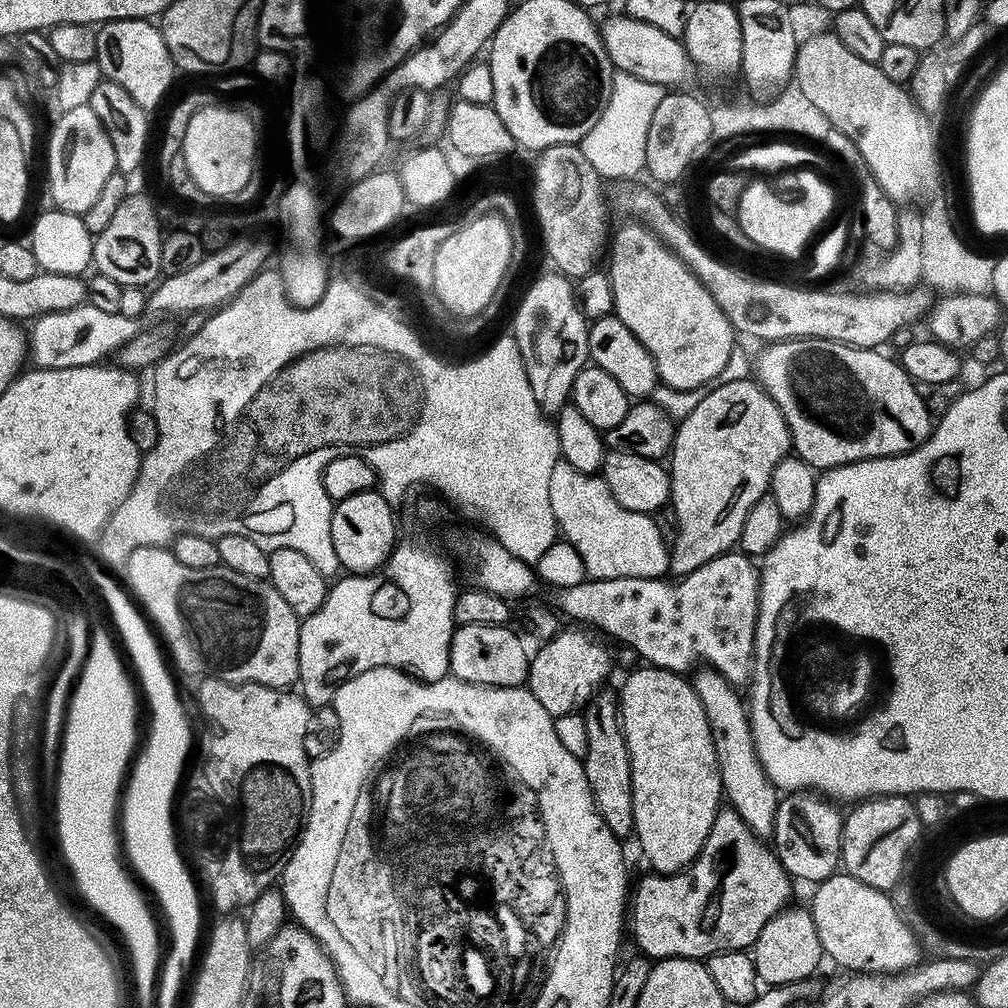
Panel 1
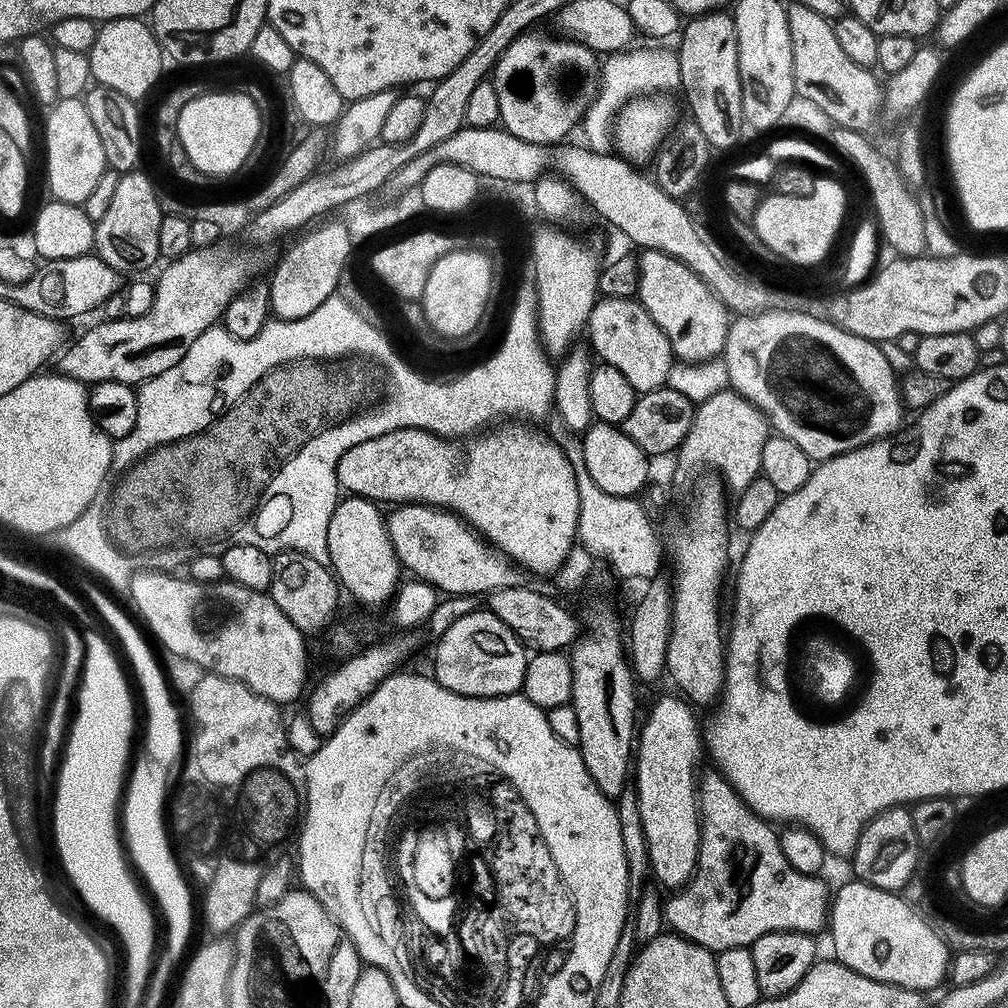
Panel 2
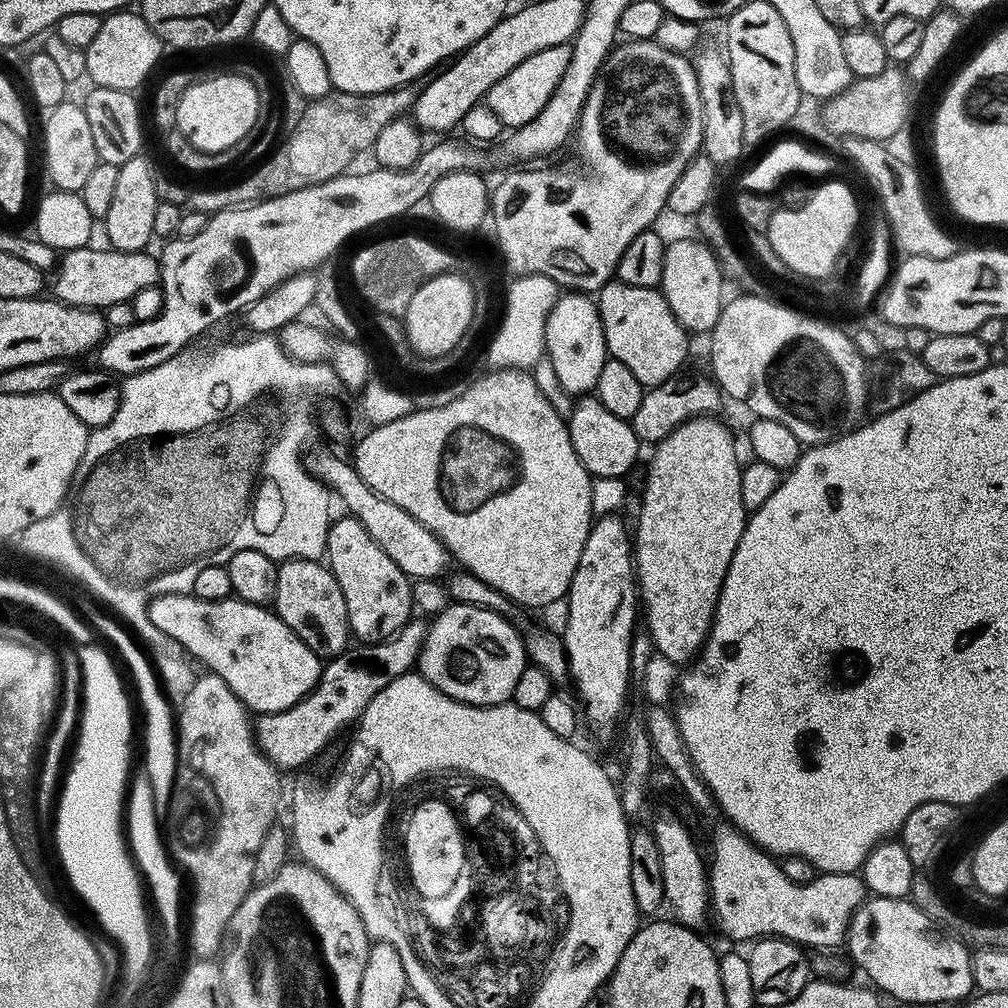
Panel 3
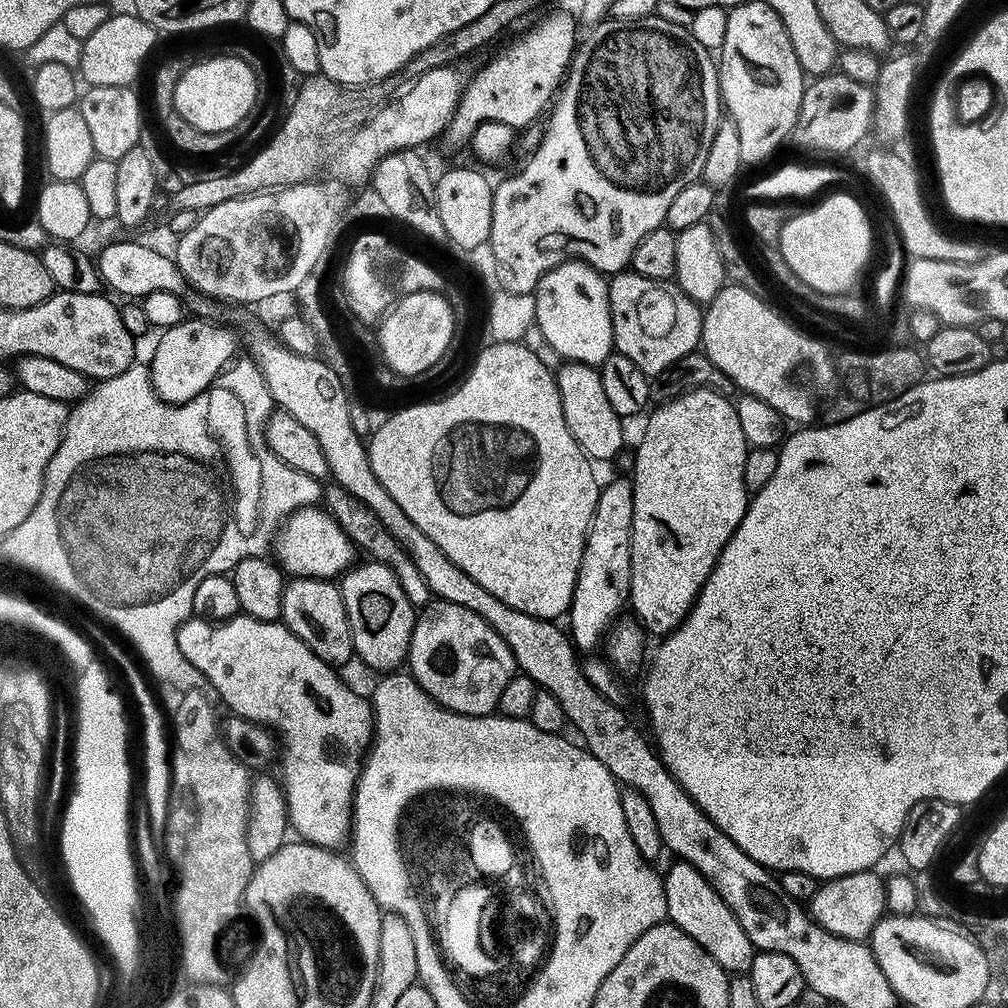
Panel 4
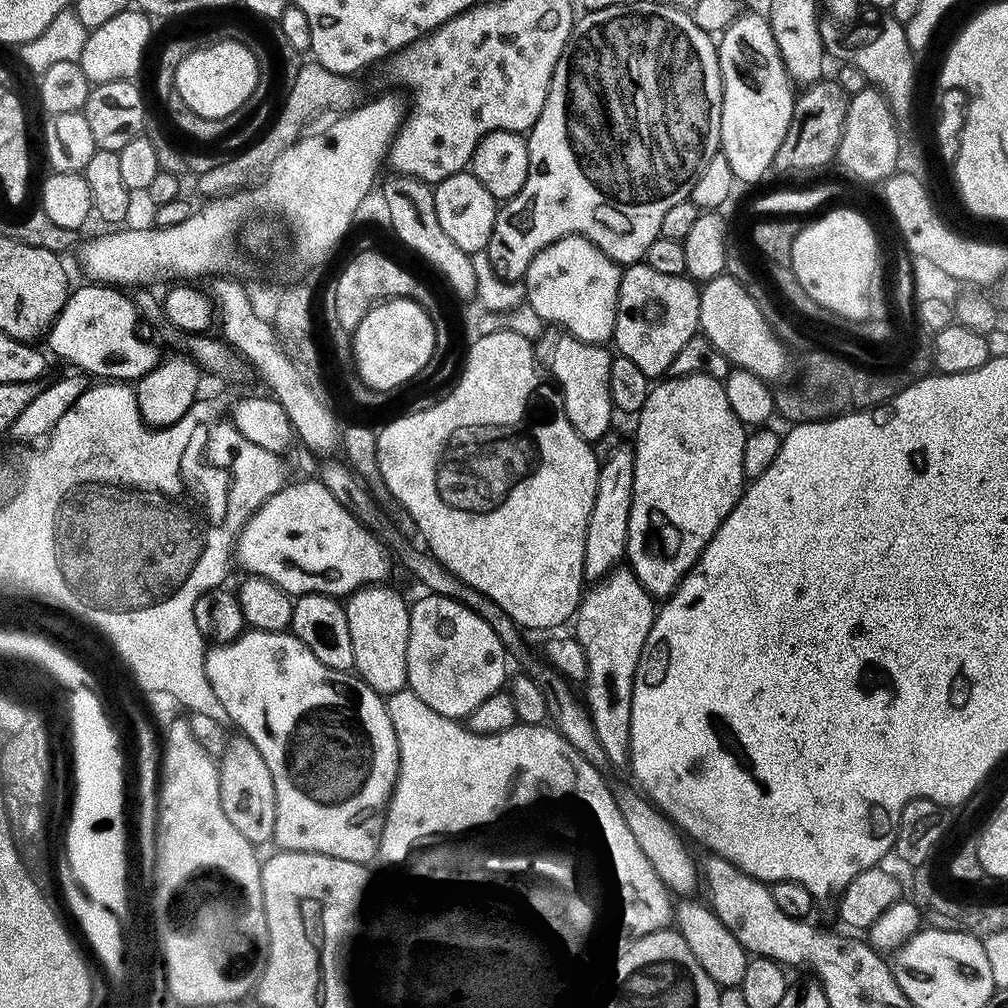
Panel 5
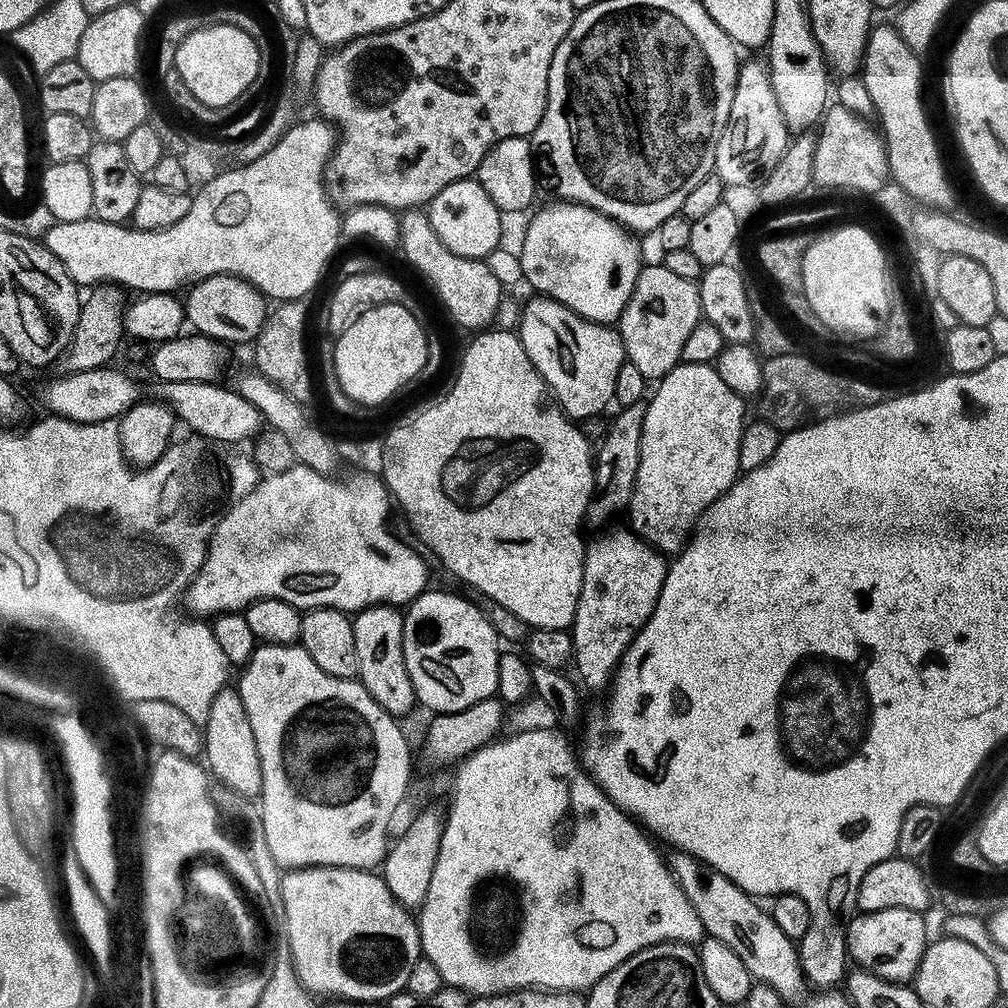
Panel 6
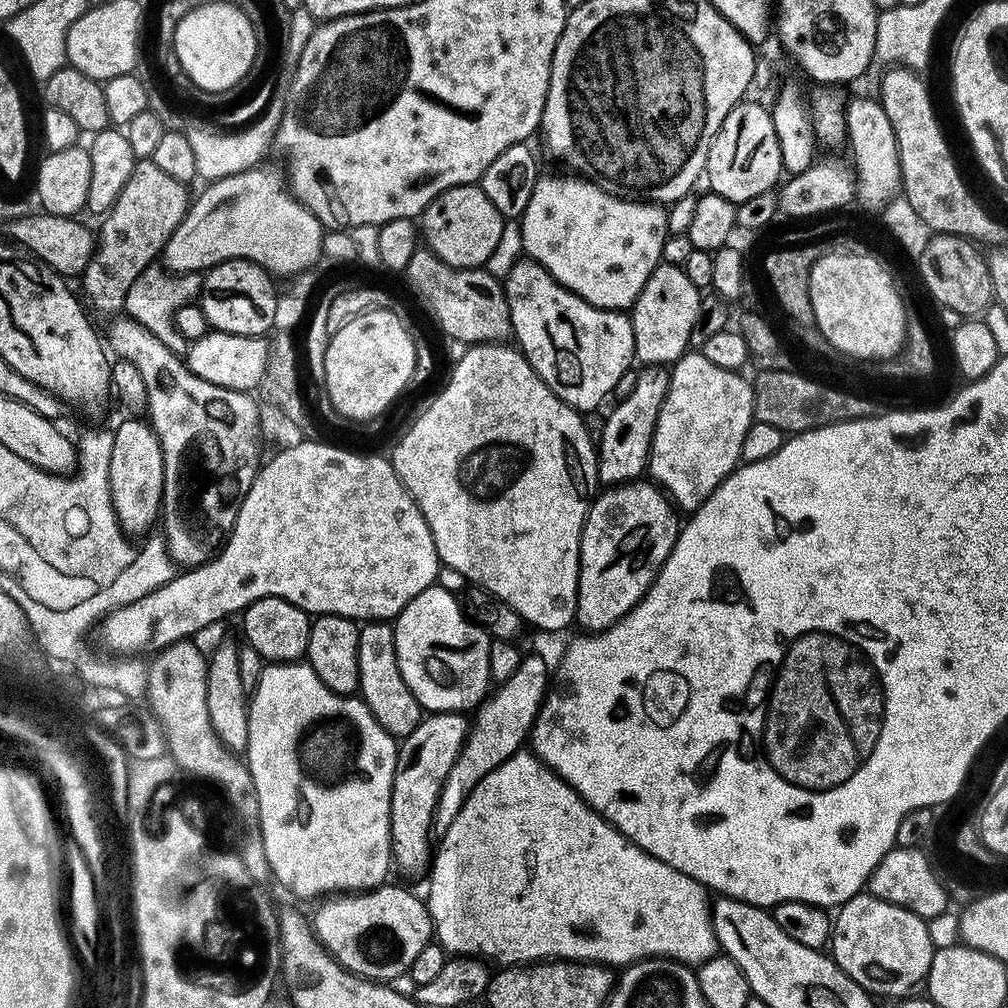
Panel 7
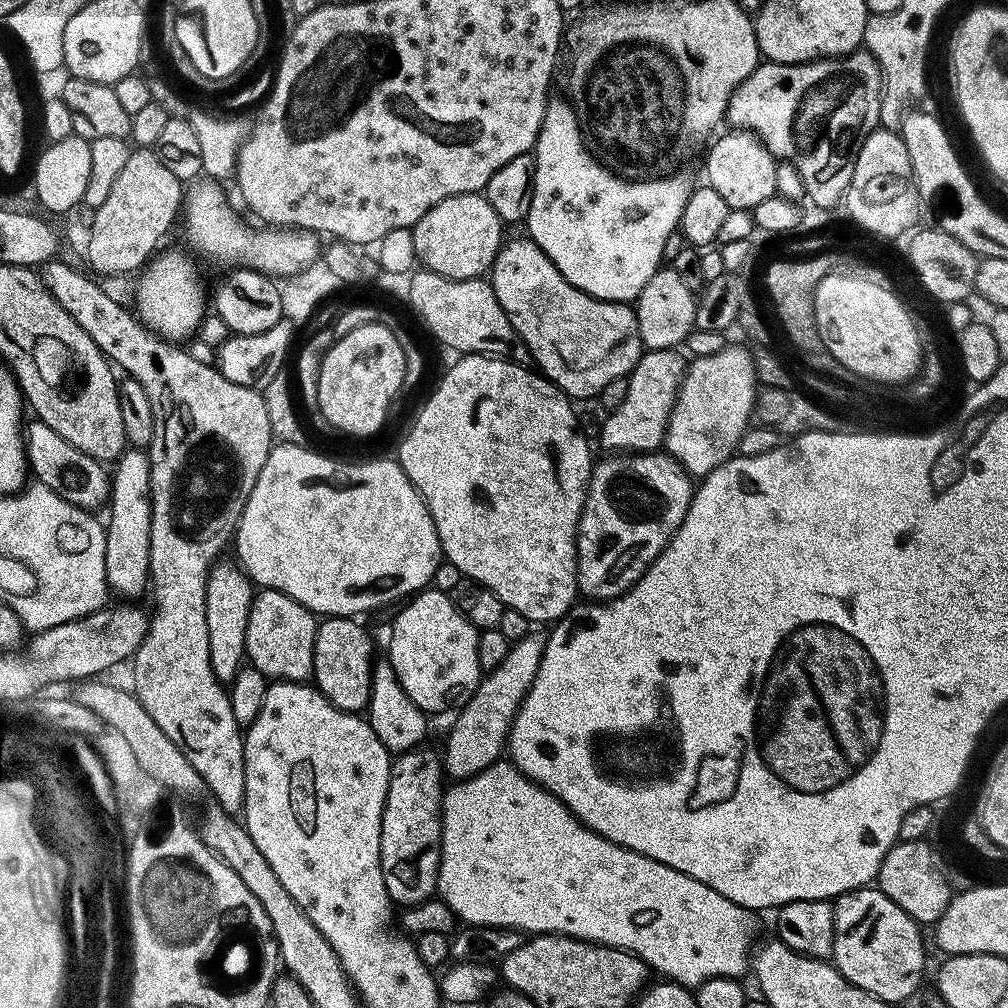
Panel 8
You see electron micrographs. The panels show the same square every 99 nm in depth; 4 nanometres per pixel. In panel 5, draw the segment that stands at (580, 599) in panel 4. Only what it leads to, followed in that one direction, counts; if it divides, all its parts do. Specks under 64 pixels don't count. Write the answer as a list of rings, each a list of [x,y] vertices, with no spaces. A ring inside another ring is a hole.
[[[631,447],[616,448],[608,457],[603,457],[598,474],[598,490],[586,530],[584,551],[584,578],[596,582],[609,575],[616,563],[623,561],[628,546],[628,523],[634,490],[634,462],[636,453]]]

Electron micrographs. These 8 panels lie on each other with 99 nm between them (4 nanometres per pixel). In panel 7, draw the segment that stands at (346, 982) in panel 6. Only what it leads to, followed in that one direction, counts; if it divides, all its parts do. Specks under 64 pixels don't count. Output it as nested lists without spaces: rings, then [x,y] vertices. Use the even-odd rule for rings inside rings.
[[[385,882],[379,888],[355,894],[336,894],[331,898],[324,898],[315,905],[316,913],[311,913],[310,923],[312,931],[320,939],[331,956],[355,976],[373,982],[396,982],[399,976],[408,976],[414,957],[421,952],[422,946],[433,943],[434,933],[432,919],[428,913],[428,905],[412,892],[399,888],[393,882]]]

